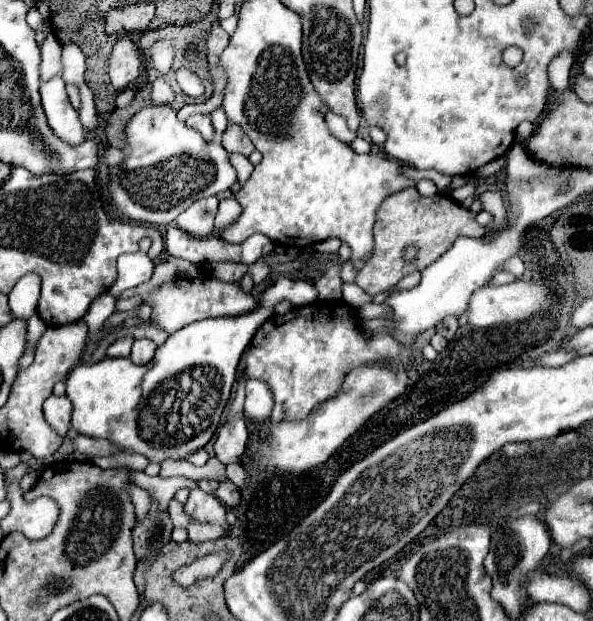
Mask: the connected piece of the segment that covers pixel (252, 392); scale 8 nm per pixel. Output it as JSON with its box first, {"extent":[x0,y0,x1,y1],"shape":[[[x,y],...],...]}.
{"extent":[244,379,272,423],"shape":[[[256,379],[246,381],[246,403],[244,403],[244,417],[252,423],[264,423],[270,419],[272,411],[272,391],[266,383]]]}

